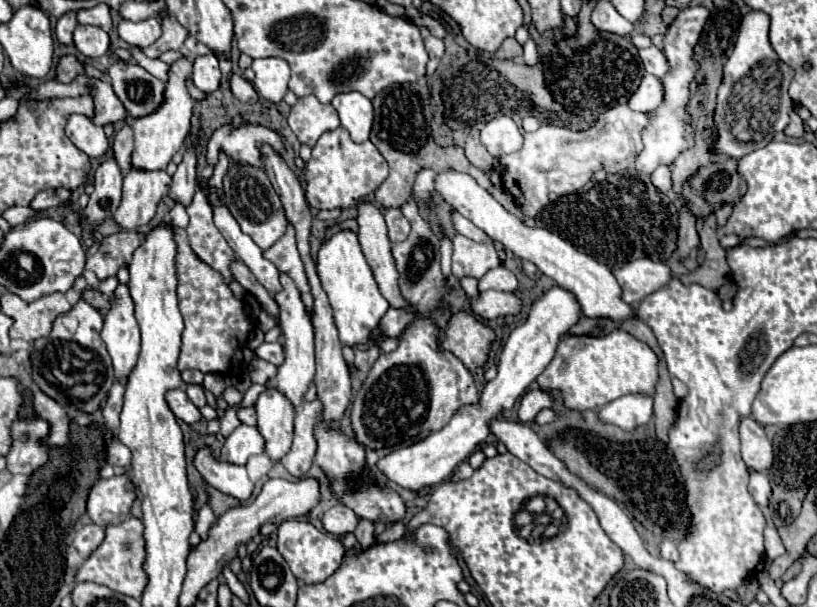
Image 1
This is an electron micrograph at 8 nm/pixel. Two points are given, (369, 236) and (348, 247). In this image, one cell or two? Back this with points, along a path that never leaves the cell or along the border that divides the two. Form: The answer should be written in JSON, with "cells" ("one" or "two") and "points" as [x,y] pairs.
{"cells":"two","points":[[357,234],[362,252],[376,277],[380,292],[390,303],[390,306]]}

